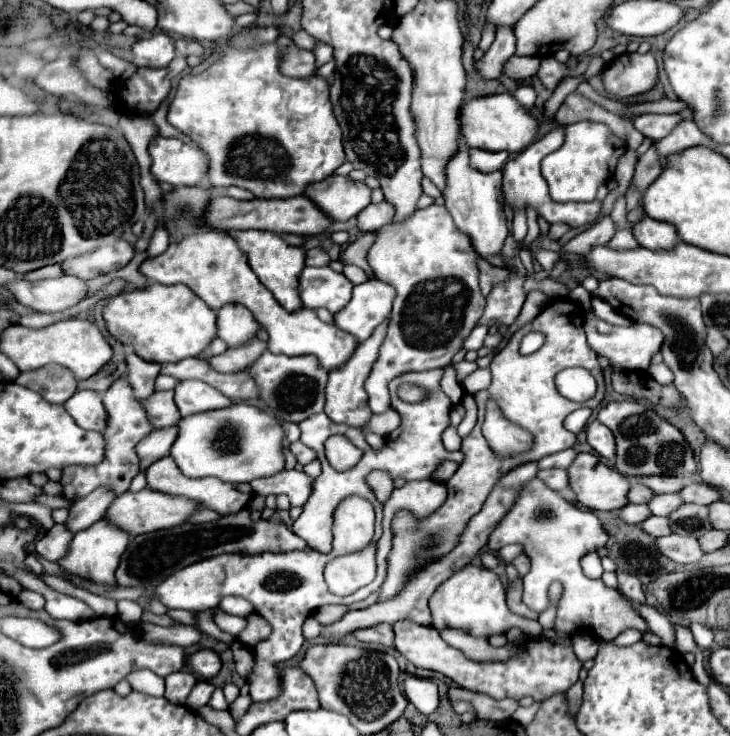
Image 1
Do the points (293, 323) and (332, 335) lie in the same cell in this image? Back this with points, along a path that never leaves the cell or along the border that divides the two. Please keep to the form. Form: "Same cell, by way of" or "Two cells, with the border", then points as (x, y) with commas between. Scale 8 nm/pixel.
Same cell, by way of (306, 335)

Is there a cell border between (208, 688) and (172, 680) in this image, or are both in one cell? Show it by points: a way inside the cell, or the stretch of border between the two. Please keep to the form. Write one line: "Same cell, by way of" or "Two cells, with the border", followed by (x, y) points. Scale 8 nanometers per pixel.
Two cells, with the border (185, 705), (190, 692), (197, 683), (197, 680), (199, 679)

